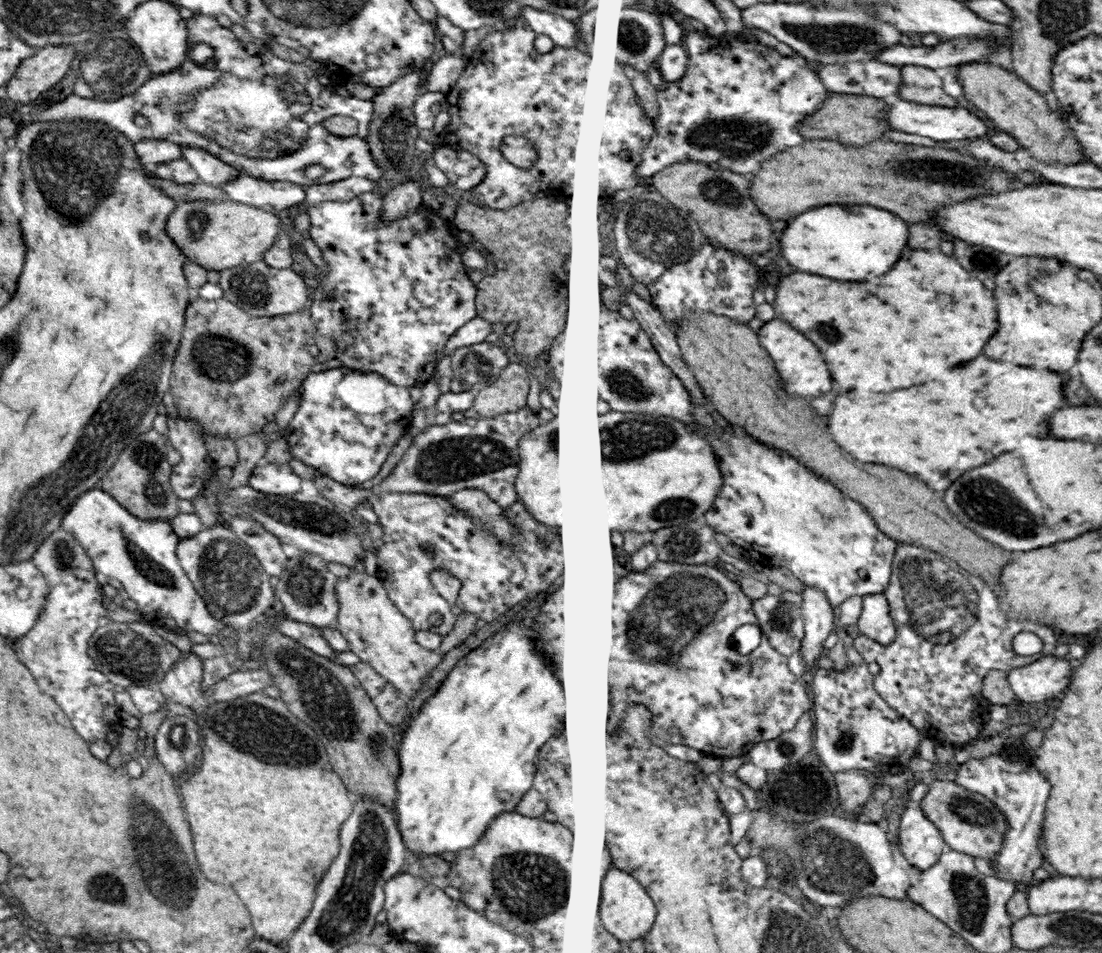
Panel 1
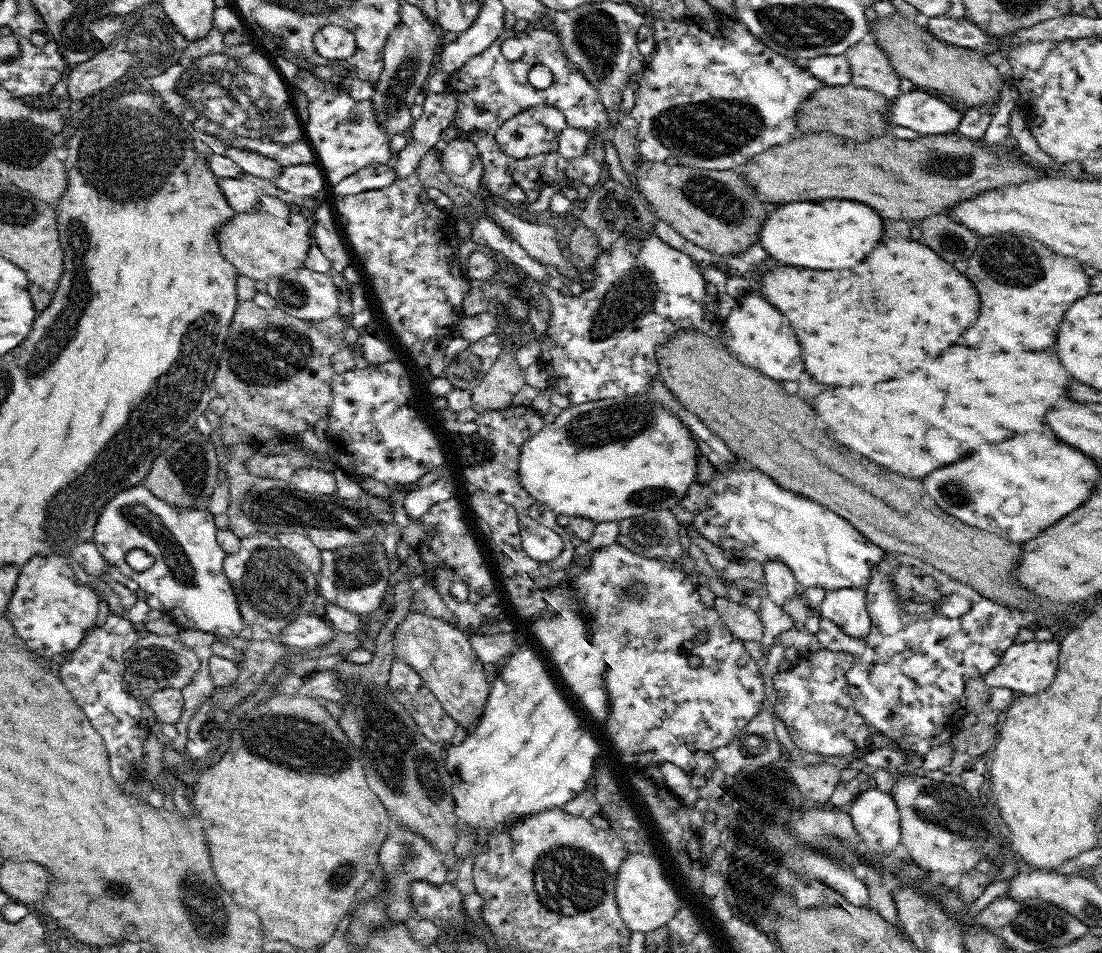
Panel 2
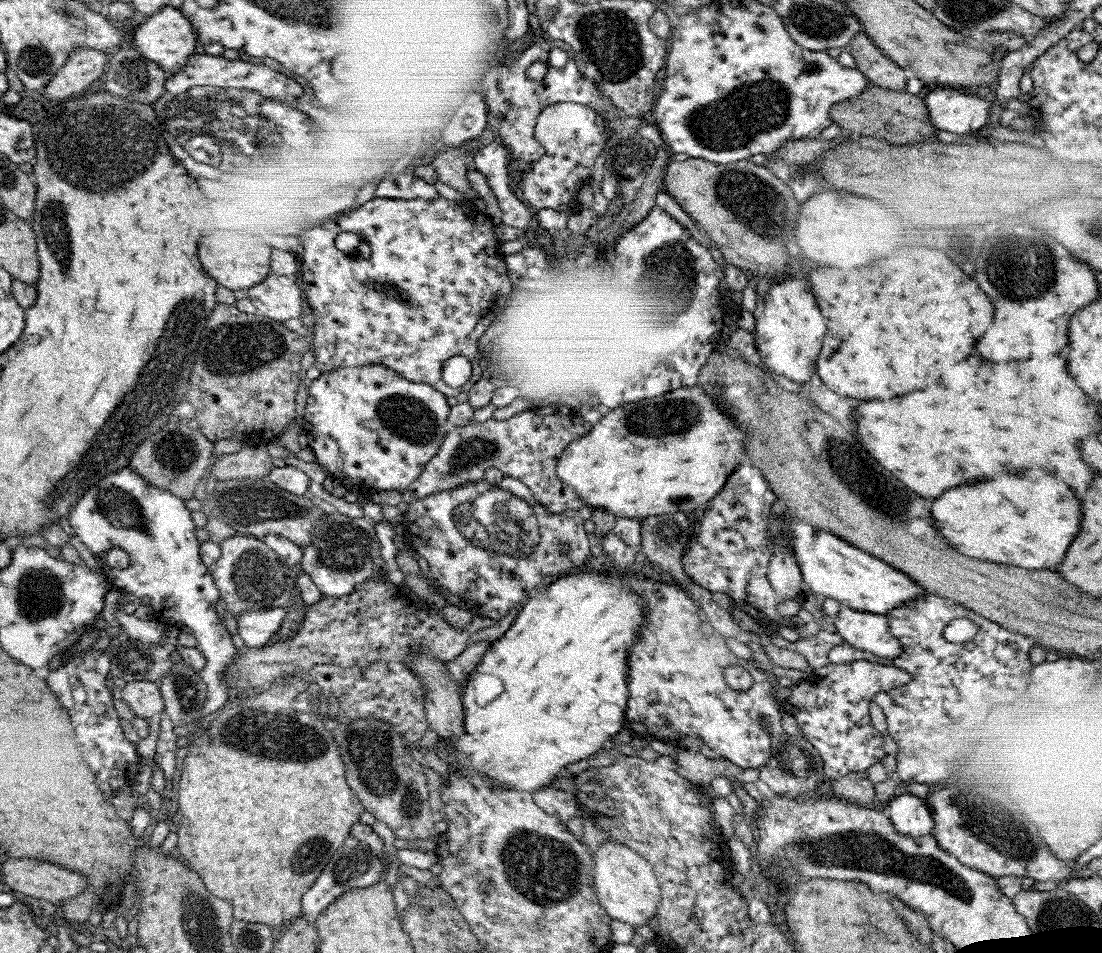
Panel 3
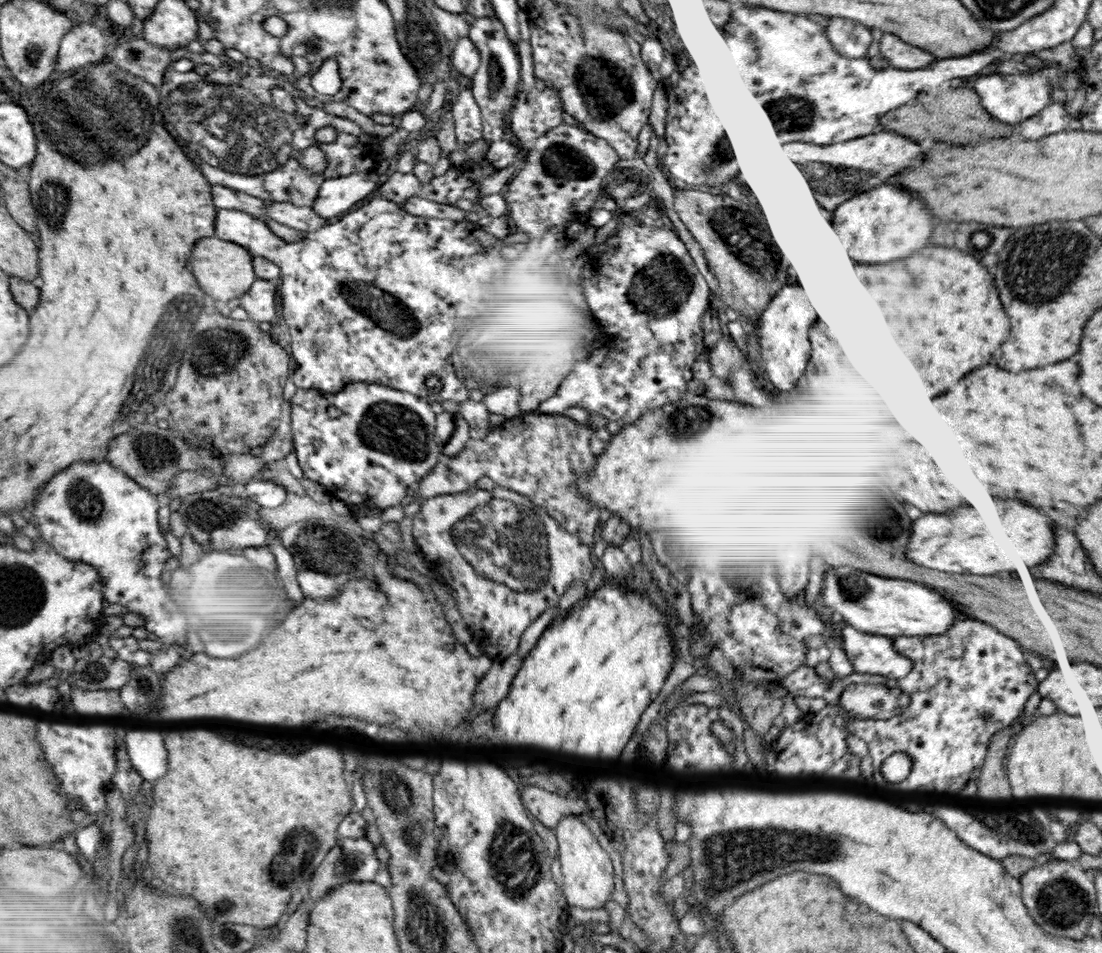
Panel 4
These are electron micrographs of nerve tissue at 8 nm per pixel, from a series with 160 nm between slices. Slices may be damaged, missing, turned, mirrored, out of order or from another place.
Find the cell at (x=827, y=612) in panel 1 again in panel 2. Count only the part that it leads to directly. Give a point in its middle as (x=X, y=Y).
(x=779, y=583)

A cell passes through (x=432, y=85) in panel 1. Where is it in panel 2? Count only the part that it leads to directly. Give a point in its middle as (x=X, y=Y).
(x=490, y=23)

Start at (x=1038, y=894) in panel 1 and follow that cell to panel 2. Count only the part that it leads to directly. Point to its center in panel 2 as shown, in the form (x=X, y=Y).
(x=1080, y=898)

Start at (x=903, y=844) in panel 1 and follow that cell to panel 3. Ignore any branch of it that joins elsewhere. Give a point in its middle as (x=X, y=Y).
(x=910, y=815)

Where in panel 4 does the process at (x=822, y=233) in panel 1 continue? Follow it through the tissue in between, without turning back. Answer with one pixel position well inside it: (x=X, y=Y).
(x=881, y=225)

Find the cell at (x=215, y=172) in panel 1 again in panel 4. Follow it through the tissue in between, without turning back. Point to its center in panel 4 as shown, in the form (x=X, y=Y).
(x=301, y=219)

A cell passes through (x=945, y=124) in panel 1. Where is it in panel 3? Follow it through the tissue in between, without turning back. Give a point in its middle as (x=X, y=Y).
(x=956, y=112)

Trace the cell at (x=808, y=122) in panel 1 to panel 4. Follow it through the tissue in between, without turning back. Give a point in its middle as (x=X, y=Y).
(x=953, y=113)

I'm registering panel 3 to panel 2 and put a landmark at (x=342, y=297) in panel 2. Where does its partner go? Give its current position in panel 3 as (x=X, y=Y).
(x=313, y=300)

